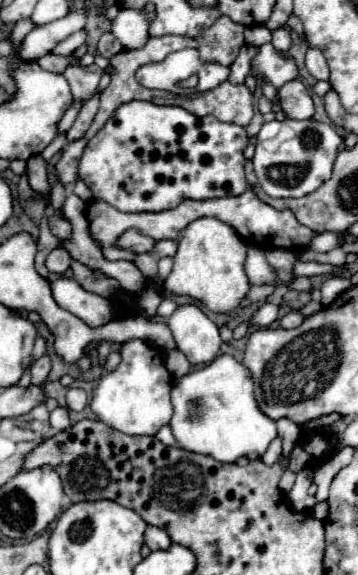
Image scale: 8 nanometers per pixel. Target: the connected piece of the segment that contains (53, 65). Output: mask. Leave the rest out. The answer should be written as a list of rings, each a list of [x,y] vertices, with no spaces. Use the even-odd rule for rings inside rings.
[[[47,53],[45,57],[37,59],[37,63],[39,63],[43,69],[47,69],[47,71],[57,71],[57,73],[65,71],[65,67],[69,67],[69,65],[75,65],[75,61],[73,61],[71,55],[59,57],[59,55],[53,55],[53,53]]]

